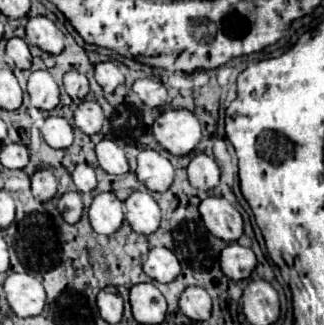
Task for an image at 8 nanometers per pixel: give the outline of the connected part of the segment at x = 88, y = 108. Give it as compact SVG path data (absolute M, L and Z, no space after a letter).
M83 100L77 106L75 116L73 116L75 128L79 128L87 136L97 134L101 130L101 126L103 126L103 120L105 120L105 114L103 114L101 106L97 102L89 102L89 100Z

